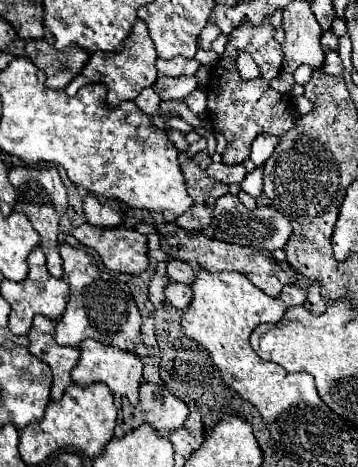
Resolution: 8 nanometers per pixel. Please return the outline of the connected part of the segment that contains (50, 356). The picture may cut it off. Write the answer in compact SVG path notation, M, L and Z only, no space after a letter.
M36 315L32 329L30 329L30 353L42 359L44 363L50 365L54 373L54 383L52 383L52 401L60 401L64 395L64 389L70 385L70 371L78 365L80 351L72 347L60 347L54 341L54 321L50 321L44 315Z

